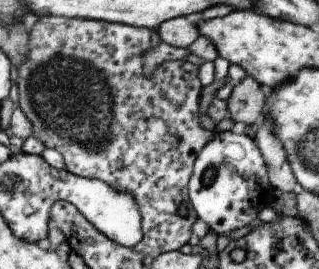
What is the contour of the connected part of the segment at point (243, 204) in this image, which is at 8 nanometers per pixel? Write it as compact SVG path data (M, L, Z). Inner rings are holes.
M214 131L213 138L202 147L193 165L188 193L197 217L203 219L217 234L258 223L257 213L275 198L267 165L255 139L231 131Z

